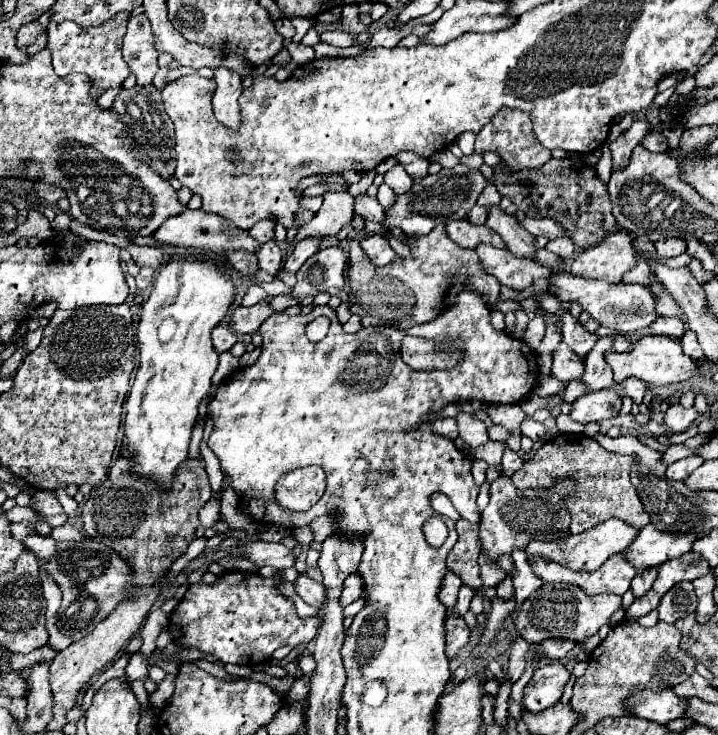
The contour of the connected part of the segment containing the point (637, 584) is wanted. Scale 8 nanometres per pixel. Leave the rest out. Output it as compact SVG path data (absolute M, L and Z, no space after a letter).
M646 568L640 576L636 576L636 578L632 580L632 592L634 592L634 596L636 596L636 598L644 596L644 592L648 592L648 590L652 588L656 576L658 576L656 568Z

